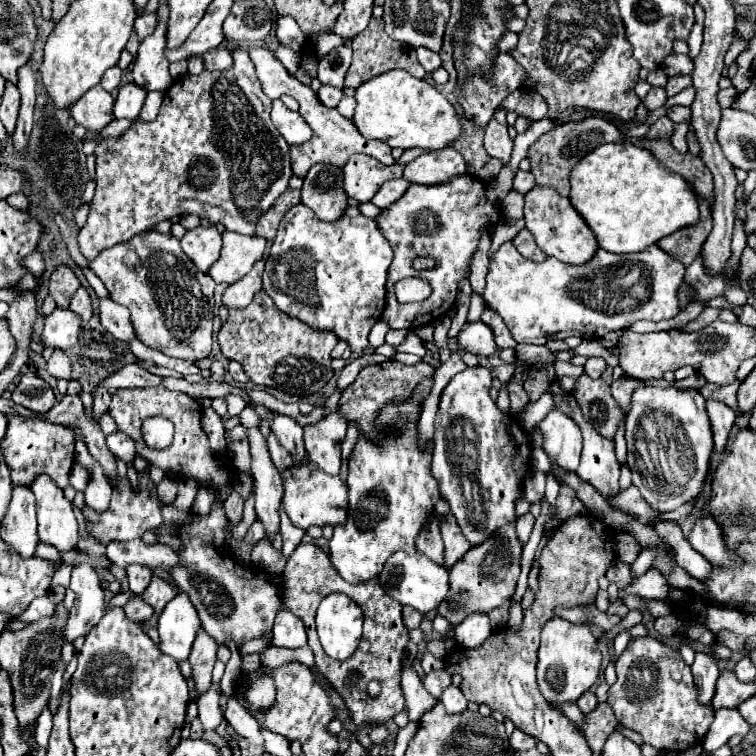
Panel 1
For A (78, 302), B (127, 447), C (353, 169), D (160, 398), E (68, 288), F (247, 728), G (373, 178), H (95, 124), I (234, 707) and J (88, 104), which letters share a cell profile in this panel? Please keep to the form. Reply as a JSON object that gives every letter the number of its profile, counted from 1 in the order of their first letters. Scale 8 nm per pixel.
{"A":1,"B":2,"C":3,"D":4,"E":5,"F":6,"G":3,"H":7,"I":6,"J":7}

